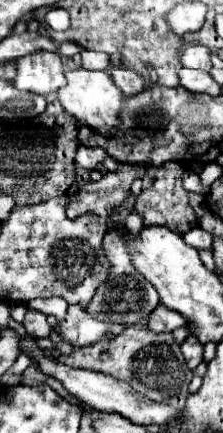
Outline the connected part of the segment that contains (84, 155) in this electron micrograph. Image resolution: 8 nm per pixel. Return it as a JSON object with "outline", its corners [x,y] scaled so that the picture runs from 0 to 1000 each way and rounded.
{"outline":[[[354,337],[345,342],[345,360],[336,360],[336,374],[390,393],[417,393],[435,379],[462,374],[471,365],[471,346],[462,342],[390,342],[390,337]]]}

